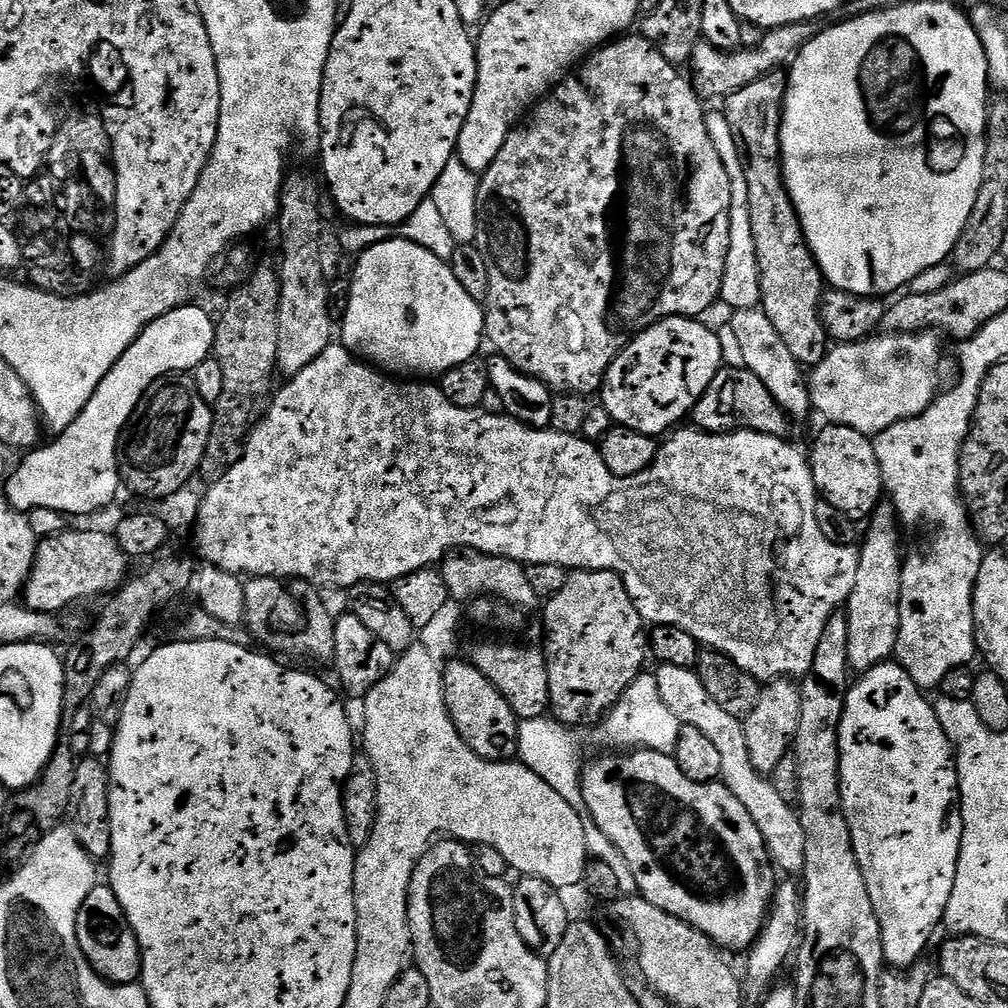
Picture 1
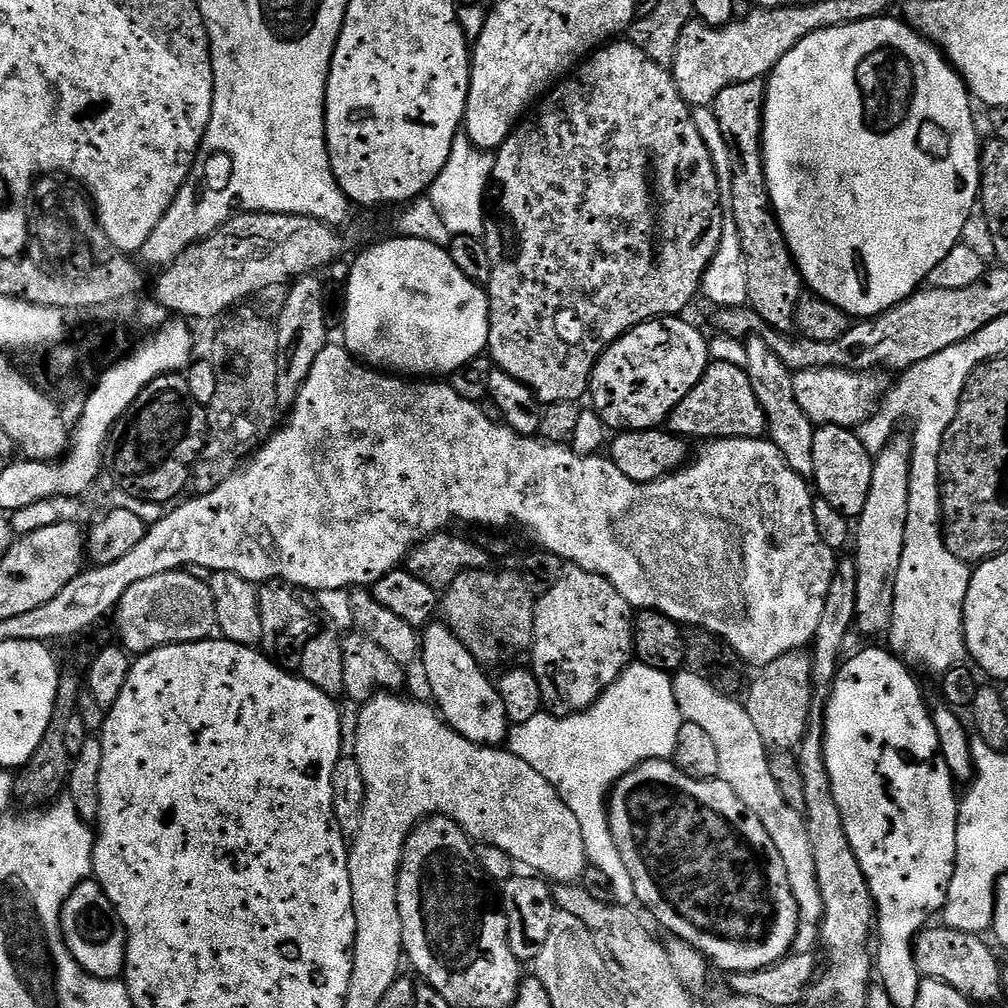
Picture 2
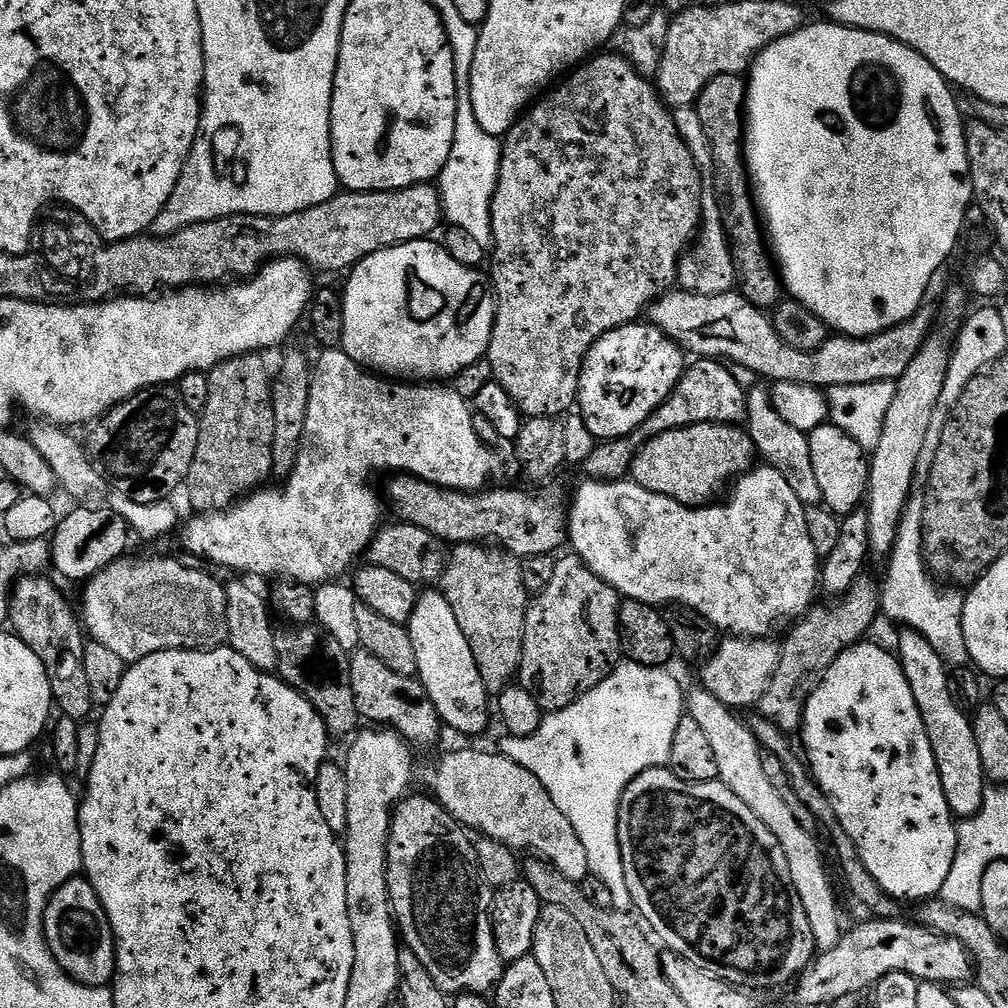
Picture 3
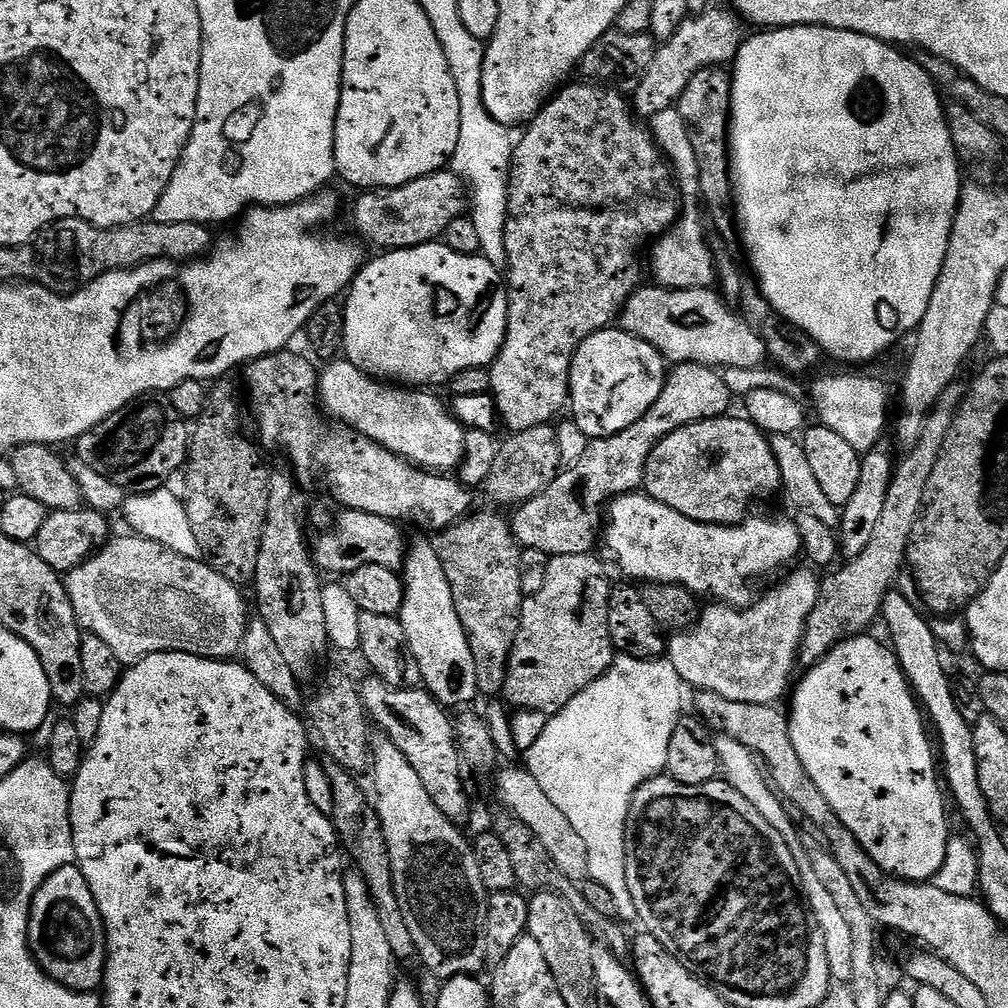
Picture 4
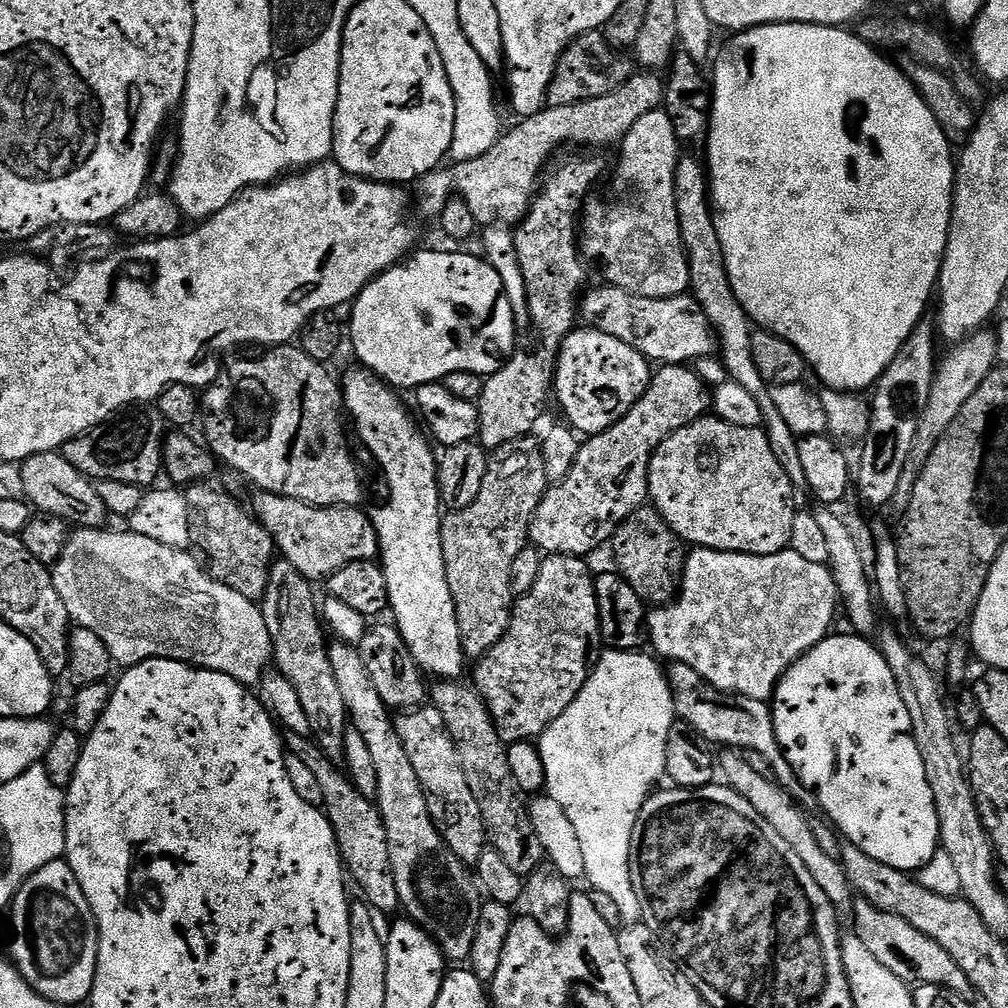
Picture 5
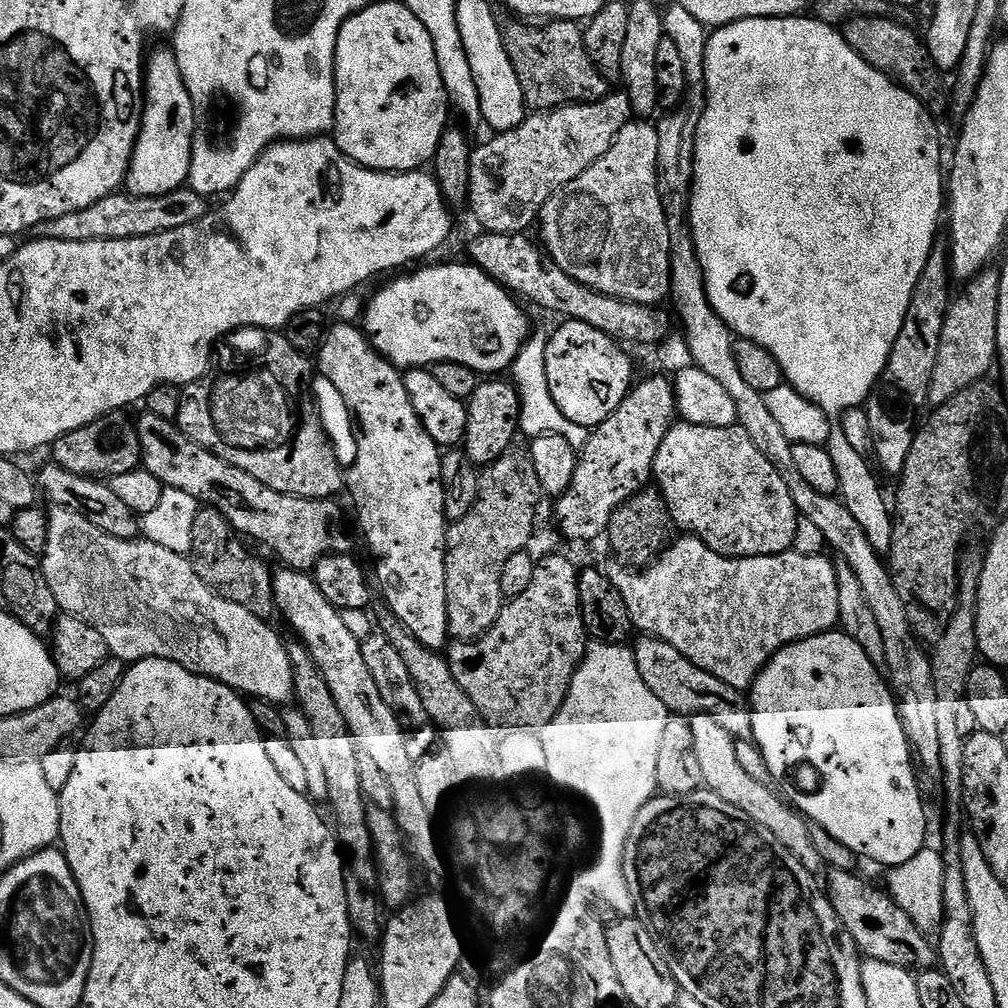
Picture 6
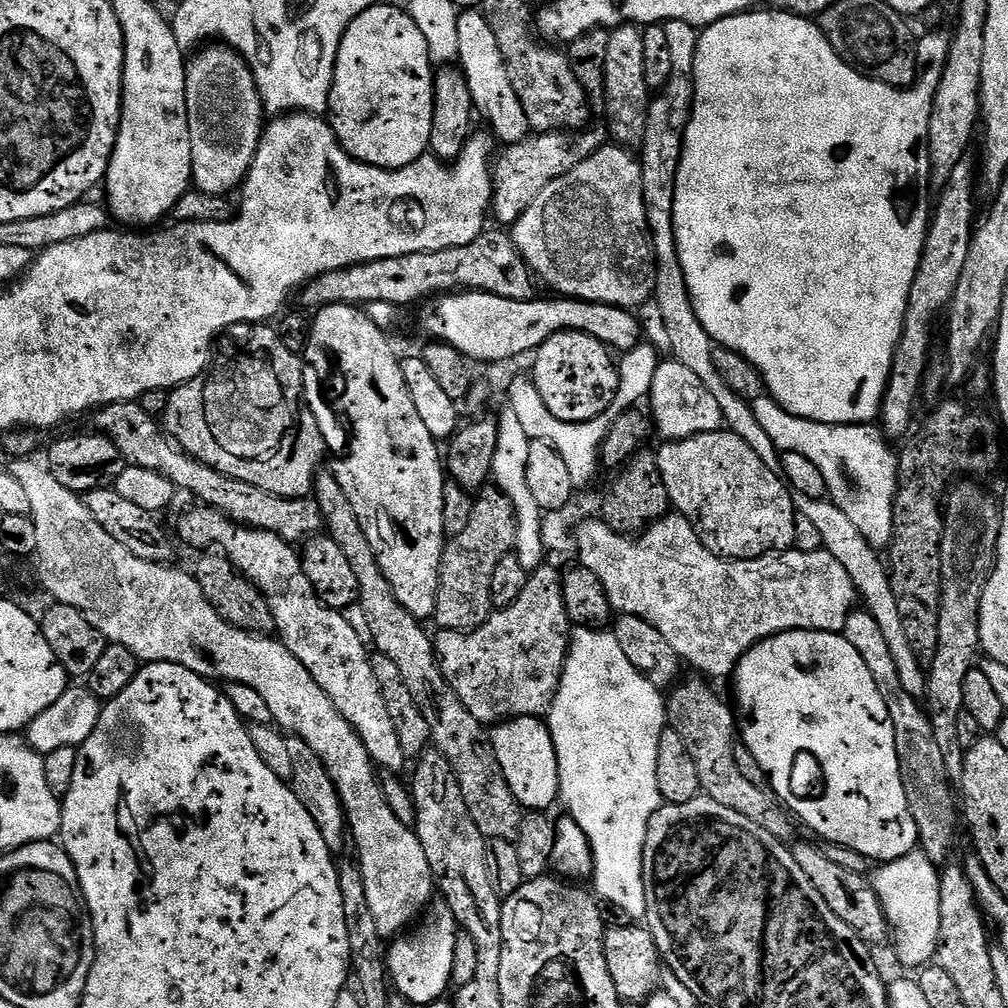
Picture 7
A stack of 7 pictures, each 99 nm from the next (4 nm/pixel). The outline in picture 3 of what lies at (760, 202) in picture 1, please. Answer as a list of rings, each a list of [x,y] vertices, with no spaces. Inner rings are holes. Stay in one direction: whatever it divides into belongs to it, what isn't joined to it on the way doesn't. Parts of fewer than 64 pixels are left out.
[[[722,74],[711,80],[702,90],[695,102],[698,118],[702,118],[702,127],[706,130],[706,138],[710,138],[710,146],[714,154],[714,170],[716,172],[716,193],[720,199],[720,221],[726,230],[726,238],[730,246],[730,254],[734,258],[736,283],[741,296],[744,296],[755,308],[775,309],[782,299],[782,277],[774,263],[770,245],[762,227],[762,217],[752,190],[752,177],[748,174],[746,159],[746,105],[748,102],[748,85],[743,75]]]

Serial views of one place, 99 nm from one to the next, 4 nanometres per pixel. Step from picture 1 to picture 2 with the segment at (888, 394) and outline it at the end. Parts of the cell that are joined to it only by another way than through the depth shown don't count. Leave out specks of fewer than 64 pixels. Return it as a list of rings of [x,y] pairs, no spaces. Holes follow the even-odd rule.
[[[819,368],[818,370],[802,370],[794,375],[794,394],[798,398],[798,406],[810,418],[813,425],[833,424],[843,428],[855,429],[871,419],[881,407],[886,393],[890,388],[890,380],[887,375],[876,372],[848,372],[845,368]]]

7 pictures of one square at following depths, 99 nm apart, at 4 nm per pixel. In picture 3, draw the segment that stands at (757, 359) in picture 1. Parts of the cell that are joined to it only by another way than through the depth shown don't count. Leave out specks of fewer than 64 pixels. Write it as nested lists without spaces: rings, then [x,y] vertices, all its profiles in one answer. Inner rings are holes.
[[[767,387],[750,388],[747,389],[747,393],[746,431],[754,442],[759,459],[767,467],[778,470],[778,474],[782,474],[782,478],[786,478],[788,485],[794,489],[794,494],[798,494],[798,498],[805,506],[819,505],[822,501],[822,490],[819,488],[818,478],[814,474],[814,465],[810,463],[808,433],[794,430],[794,426],[790,426],[790,422],[786,422],[786,418],[782,418],[782,414],[778,414],[778,410],[774,410],[772,393]]]

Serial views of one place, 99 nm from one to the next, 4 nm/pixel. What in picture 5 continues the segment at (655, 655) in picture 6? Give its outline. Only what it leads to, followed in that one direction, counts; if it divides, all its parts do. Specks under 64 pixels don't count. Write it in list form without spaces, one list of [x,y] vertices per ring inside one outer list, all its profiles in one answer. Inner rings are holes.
[[[669,663],[666,675],[679,719],[694,726],[694,730],[698,730],[698,734],[702,734],[709,745],[724,744],[720,746],[728,750],[743,750],[745,753],[757,752],[772,767],[771,775],[776,783],[784,791],[789,792],[793,800],[804,806],[813,803],[813,793],[804,787],[798,774],[784,757],[784,749],[780,747],[778,738],[774,734],[772,709],[765,701],[746,698],[742,694],[734,694],[726,690],[718,690],[718,686],[706,682],[706,678],[698,674],[698,670],[690,670],[690,666],[685,664]]]

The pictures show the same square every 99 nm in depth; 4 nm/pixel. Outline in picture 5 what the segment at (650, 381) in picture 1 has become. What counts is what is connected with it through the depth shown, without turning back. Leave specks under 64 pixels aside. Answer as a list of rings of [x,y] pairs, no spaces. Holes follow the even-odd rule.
[[[587,326],[577,327],[560,344],[560,353],[556,355],[554,369],[554,400],[560,403],[569,425],[577,433],[585,437],[597,436],[614,422],[618,422],[642,398],[652,380],[653,365],[634,346],[626,346],[626,342],[618,342],[618,338],[610,338],[610,334],[602,334]]]

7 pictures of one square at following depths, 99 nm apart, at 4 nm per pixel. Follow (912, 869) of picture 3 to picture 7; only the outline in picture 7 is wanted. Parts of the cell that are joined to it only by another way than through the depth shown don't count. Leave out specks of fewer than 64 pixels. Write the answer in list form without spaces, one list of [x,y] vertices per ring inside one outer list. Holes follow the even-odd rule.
[[[783,632],[777,636],[766,638],[761,644],[751,648],[740,663],[736,666],[734,681],[736,680],[736,704],[739,719],[742,721],[742,744],[748,747],[750,755],[756,759],[756,764],[768,775],[771,791],[777,801],[789,813],[794,814],[797,821],[800,820],[812,832],[817,832],[824,840],[832,844],[841,844],[860,856],[875,862],[887,862],[897,860],[906,854],[910,854],[920,843],[918,826],[914,820],[914,814],[908,805],[908,795],[904,785],[904,775],[900,769],[898,746],[894,736],[894,726],[888,713],[888,703],[878,690],[878,682],[874,682],[874,674],[870,674],[870,666],[862,662],[862,654],[850,646],[850,642],[839,632]]]

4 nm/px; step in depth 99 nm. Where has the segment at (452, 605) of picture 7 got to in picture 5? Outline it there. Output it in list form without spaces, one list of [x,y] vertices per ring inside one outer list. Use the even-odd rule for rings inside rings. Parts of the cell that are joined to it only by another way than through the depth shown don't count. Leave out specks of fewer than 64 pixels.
[[[529,434],[495,449],[478,498],[474,498],[466,510],[448,512],[440,521],[446,582],[450,582],[458,634],[467,659],[483,657],[510,626],[514,607],[510,565],[518,550],[529,547],[528,531],[549,487],[541,441]]]

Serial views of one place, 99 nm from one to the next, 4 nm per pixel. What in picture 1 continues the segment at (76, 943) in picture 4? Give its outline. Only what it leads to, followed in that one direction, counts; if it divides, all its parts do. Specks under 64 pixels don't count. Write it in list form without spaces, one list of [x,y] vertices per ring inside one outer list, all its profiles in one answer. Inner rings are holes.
[[[97,883],[96,888],[86,894],[82,910],[78,910],[76,937],[90,966],[109,984],[135,984],[139,981],[140,943],[114,890],[107,883]]]

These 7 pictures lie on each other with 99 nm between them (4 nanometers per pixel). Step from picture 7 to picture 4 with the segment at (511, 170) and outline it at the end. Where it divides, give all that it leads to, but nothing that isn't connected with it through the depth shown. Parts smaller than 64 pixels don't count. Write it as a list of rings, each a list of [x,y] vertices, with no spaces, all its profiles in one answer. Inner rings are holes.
[[[712,6],[689,15],[680,29],[657,47],[654,62],[650,62],[650,70],[640,76],[635,85],[636,93],[630,96],[637,117],[651,118],[673,107],[679,101],[682,90],[686,90],[686,82],[690,82],[690,78],[694,78],[700,68],[728,66],[735,61],[746,39],[745,25],[735,11],[725,8]],[[451,170],[435,172],[397,188],[378,188],[357,196],[360,197],[352,208],[355,235],[361,241],[377,244],[380,250],[413,248],[439,241],[446,226],[461,219],[466,212],[466,185]]]

